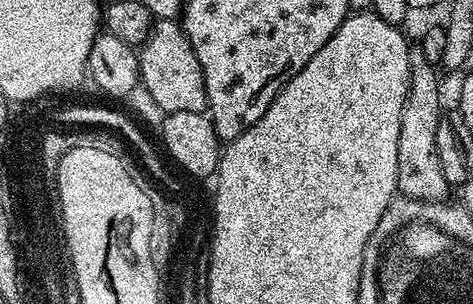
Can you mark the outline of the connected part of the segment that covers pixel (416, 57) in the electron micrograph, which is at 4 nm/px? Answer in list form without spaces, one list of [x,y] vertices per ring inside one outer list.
[[[419,48],[409,49],[410,56],[410,84],[408,85],[408,95],[406,104],[402,108],[402,128],[398,132],[398,180],[396,189],[401,195],[408,198],[417,198],[421,204],[436,202],[444,193],[450,190],[446,176],[442,176],[442,163],[438,160],[438,124],[442,117],[440,111],[440,78],[436,75],[437,67]]]

